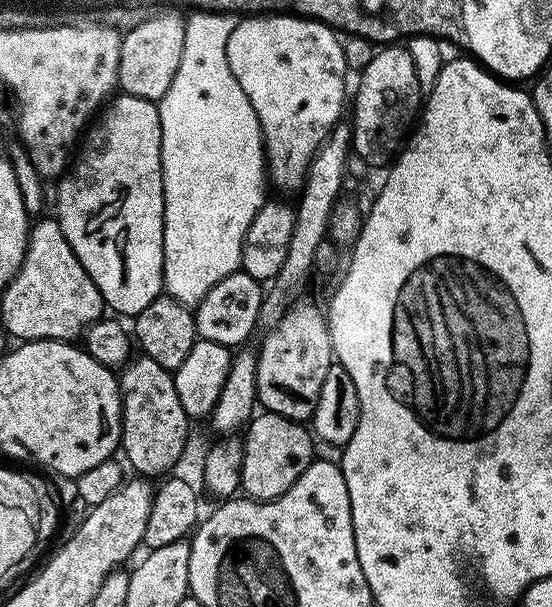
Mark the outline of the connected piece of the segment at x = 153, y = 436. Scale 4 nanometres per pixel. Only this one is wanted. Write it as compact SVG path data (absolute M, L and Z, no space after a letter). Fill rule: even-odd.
M139 354L118 373L117 379L119 394L123 397L121 452L127 455L126 463L131 463L139 471L136 473L147 478L170 473L187 448L189 424L181 398L177 398L174 375L157 366L153 358Z

